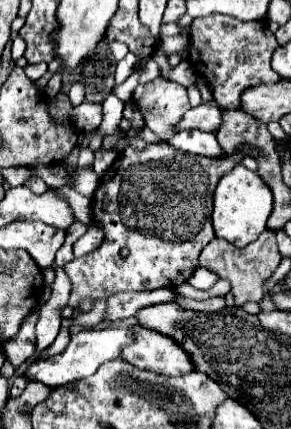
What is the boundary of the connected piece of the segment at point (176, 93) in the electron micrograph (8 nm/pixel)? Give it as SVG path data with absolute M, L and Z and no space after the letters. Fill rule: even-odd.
M164 77L138 85L132 99L144 115L148 129L162 141L168 141L176 133L174 125L190 109L186 89Z

